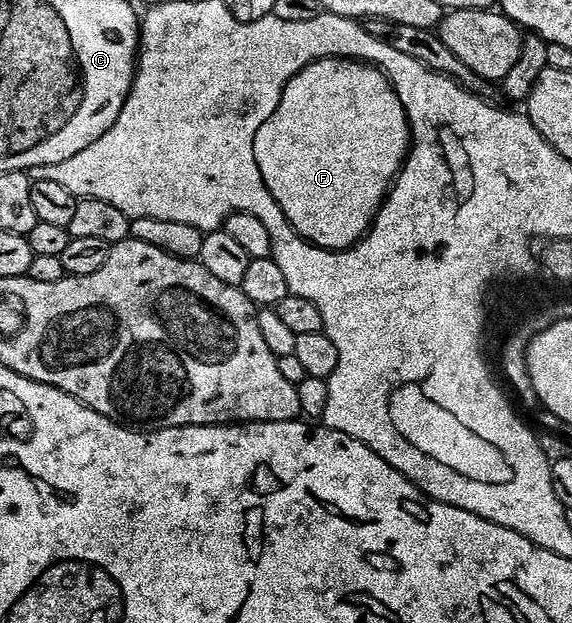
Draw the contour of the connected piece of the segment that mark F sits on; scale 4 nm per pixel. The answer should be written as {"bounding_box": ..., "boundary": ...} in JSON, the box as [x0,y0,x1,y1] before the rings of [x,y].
{"bounding_box":[253,57,410,249],"boundary":[[[324,57],[300,69],[287,83],[287,87],[283,87],[279,107],[275,107],[271,119],[267,119],[261,124],[259,131],[255,131],[253,150],[255,163],[259,163],[259,175],[263,175],[267,191],[271,191],[275,203],[279,203],[283,215],[287,215],[291,227],[295,227],[299,236],[321,249],[350,249],[356,241],[361,240],[369,232],[378,207],[385,200],[385,194],[393,184],[393,178],[400,171],[401,164],[405,162],[405,154],[408,153],[410,144],[409,120],[403,111],[403,103],[399,103],[399,95],[395,95],[384,73],[376,65],[370,65],[368,61],[354,61],[352,57]]]}

